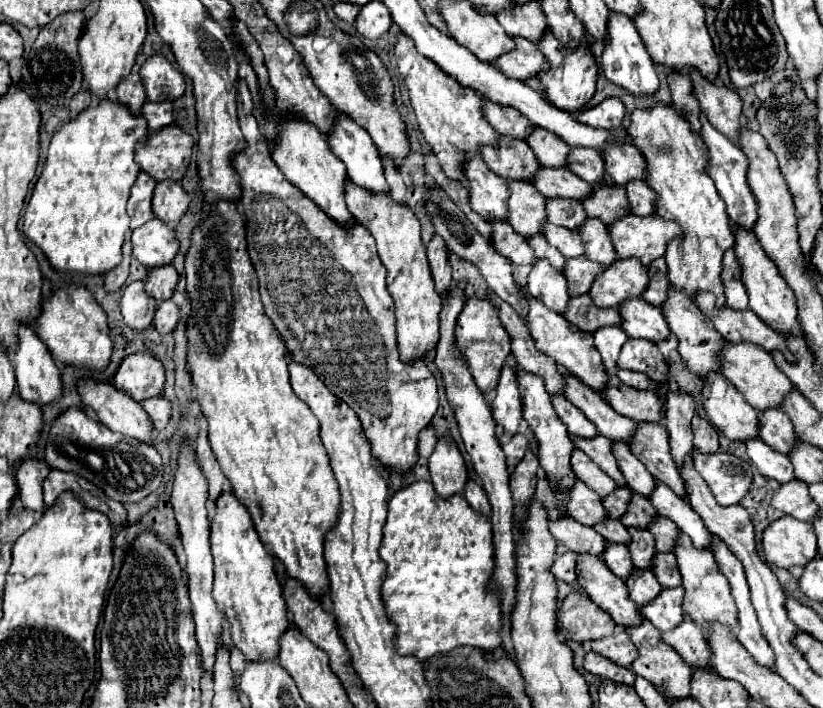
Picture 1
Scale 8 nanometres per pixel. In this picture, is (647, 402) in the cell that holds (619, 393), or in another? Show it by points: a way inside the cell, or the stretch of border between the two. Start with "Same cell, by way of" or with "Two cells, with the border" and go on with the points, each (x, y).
Same cell, by way of (629, 408)

